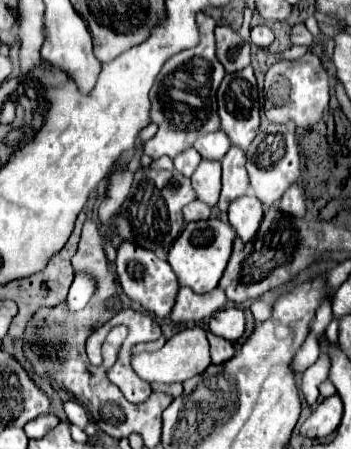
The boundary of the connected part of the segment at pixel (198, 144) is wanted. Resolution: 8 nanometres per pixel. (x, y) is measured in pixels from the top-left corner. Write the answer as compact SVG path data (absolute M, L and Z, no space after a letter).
M223 131L207 133L195 141L195 149L201 153L201 157L211 161L221 161L227 155L229 147L231 147L231 141Z

